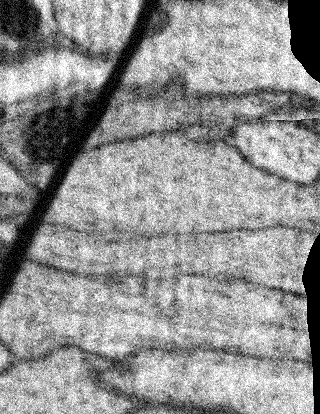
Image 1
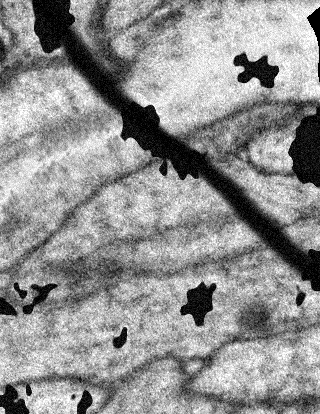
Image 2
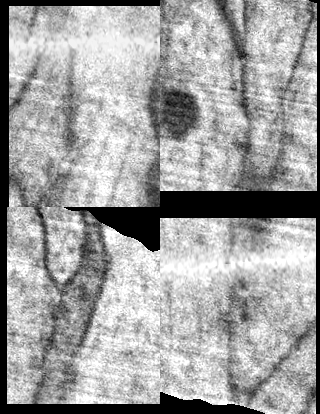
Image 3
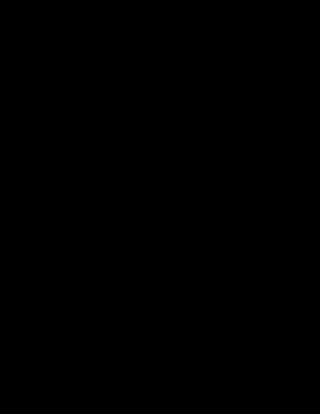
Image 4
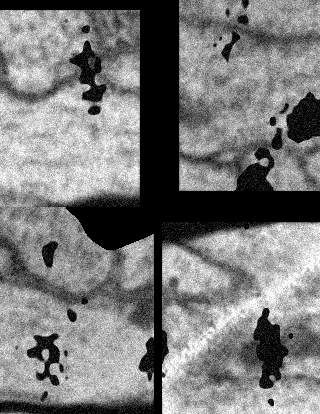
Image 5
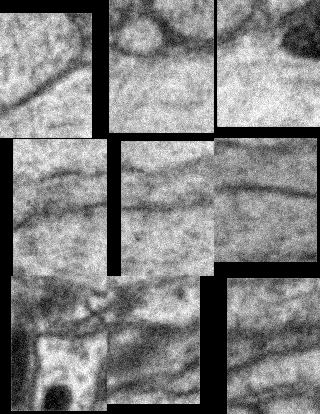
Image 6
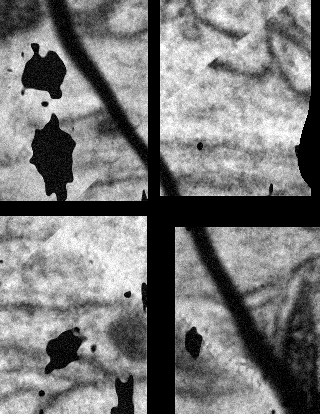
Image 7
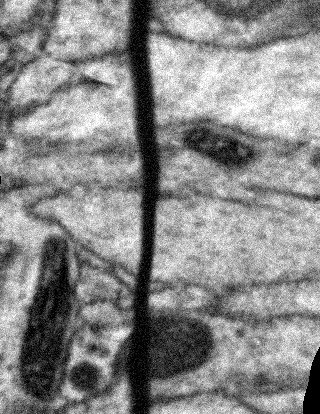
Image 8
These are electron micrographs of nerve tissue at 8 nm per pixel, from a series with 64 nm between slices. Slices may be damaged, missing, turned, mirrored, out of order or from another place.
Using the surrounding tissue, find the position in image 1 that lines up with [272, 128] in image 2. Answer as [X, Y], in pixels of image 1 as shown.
[267, 131]

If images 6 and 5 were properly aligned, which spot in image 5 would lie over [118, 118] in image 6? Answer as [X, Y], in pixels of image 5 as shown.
[111, 165]

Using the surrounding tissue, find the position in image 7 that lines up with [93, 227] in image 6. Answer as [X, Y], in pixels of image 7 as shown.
[222, 234]

